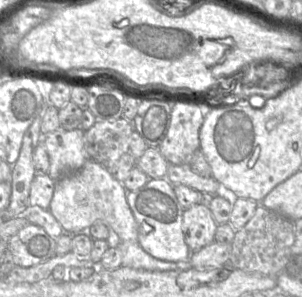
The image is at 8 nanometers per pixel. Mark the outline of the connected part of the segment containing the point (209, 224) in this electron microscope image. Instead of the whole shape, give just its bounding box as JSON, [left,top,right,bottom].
[182,203,217,252]

